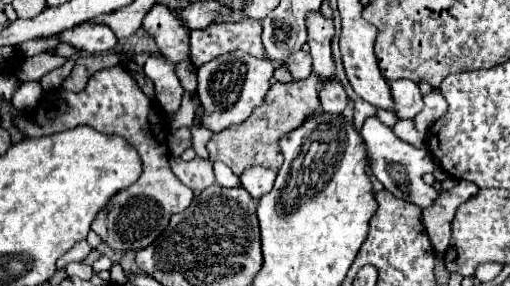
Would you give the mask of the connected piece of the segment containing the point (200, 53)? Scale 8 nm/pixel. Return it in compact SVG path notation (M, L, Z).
M254 20L212 22L204 30L190 32L190 62L200 68L222 54L242 50L254 58L268 58L262 46L262 24Z

